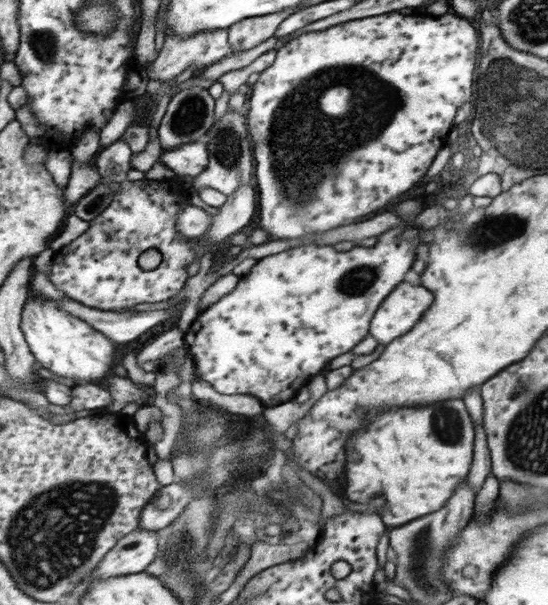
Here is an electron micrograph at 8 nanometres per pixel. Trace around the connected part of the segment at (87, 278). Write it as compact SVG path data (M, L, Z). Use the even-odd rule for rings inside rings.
M174 177L171 180L143 178L124 181L120 187L121 190L115 193L110 207L101 213L98 219L92 220L90 229L85 231L82 237L72 240L56 252L49 277L51 283L71 300L106 311L125 311L140 303L162 303L172 299L187 285L189 277L186 265L196 262L194 259L200 251L200 247L192 243L194 239L179 231L179 215L191 203L191 193L196 191L193 185L184 188L182 180ZM148 249L160 249L160 253L164 255L164 263L158 269L144 271L138 265L138 257Z

